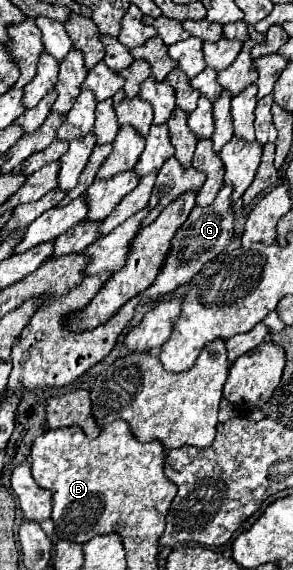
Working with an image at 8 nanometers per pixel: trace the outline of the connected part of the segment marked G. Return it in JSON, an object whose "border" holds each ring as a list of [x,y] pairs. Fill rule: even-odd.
{"border":[[[223,186],[217,194],[217,198],[213,200],[213,204],[205,206],[205,208],[193,208],[189,218],[185,220],[185,224],[177,230],[173,242],[171,242],[171,250],[169,256],[165,258],[155,284],[149,286],[145,292],[141,292],[141,298],[151,298],[151,296],[159,296],[159,294],[169,294],[175,292],[179,286],[191,282],[193,276],[197,276],[199,270],[203,270],[209,262],[213,262],[231,242],[233,236],[233,210],[229,206],[229,196],[231,196],[233,188],[231,186]]]}

